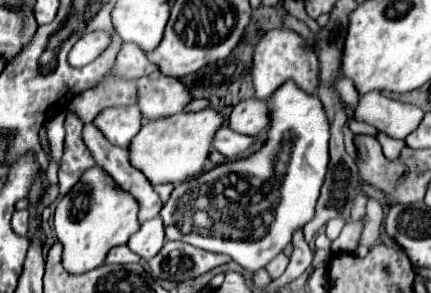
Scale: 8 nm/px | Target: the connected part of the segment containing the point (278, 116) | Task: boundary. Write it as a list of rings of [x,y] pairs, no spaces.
[[[285,82],[267,98],[269,108],[269,128],[265,144],[239,160],[227,160],[213,170],[207,170],[187,182],[173,188],[167,204],[161,208],[161,220],[165,224],[165,240],[181,240],[207,252],[227,254],[247,272],[265,268],[279,252],[291,244],[293,232],[303,228],[315,214],[315,202],[323,186],[327,164],[329,164],[329,122],[323,104],[315,94],[307,94],[295,86],[295,82]]]

